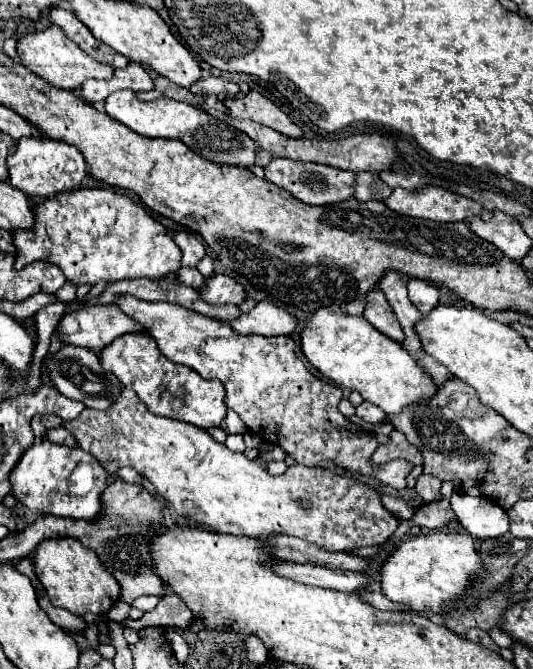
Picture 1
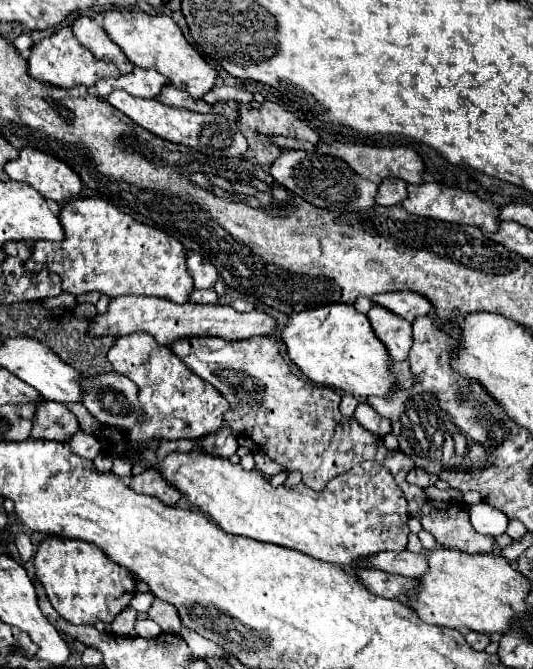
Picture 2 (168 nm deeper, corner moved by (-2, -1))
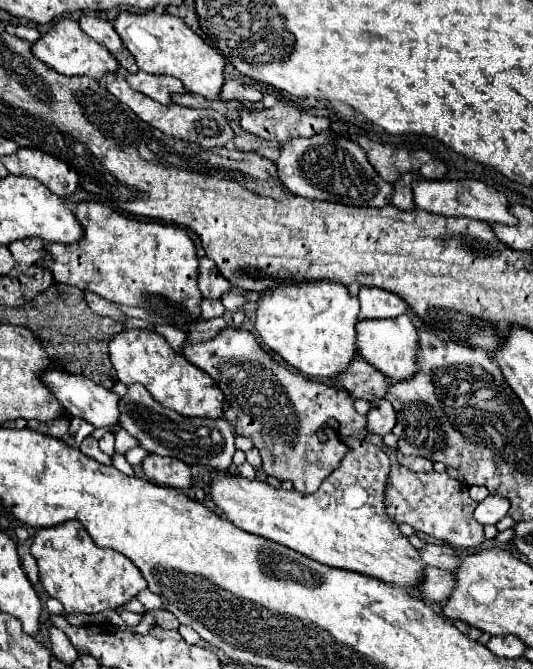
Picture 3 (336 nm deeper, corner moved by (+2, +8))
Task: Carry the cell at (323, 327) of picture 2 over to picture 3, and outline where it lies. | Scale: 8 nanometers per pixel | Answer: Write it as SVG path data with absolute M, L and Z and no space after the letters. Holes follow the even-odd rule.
M329 281L273 285L273 291L265 291L257 301L255 329L263 343L281 355L285 363L307 377L329 379L345 371L357 355L357 313L359 301L349 295L345 285Z

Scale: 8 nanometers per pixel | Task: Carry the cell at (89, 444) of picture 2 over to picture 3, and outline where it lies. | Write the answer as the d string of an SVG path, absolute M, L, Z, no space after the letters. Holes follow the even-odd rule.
M85 439L83 443L81 443L81 447L79 447L87 457L91 457L91 459L95 459L97 463L101 463L101 465L111 465L111 455L105 455L101 449L99 449L99 445L97 445L97 441L95 439Z

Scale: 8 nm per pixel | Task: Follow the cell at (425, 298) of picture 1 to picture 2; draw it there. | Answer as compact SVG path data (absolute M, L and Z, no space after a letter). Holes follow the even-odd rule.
M385 292L385 294L375 294L373 304L379 304L397 316L413 322L417 316L429 314L433 310L433 304L423 296L415 292Z

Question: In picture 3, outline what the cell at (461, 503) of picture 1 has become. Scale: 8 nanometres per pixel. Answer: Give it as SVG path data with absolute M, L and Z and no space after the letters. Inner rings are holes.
M489 495L485 501L481 501L475 509L475 519L481 525L495 525L499 519L503 519L509 511L509 499L499 495Z

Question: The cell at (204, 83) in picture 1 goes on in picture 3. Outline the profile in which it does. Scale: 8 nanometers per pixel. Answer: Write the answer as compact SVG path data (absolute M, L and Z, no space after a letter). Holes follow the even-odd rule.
M227 81L221 91L221 101L261 101L263 93L239 81Z

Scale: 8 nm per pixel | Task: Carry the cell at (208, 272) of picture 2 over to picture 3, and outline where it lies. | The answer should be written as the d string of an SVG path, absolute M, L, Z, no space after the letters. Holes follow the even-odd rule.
M205 257L199 261L199 289L205 299L221 301L221 297L229 293L233 287L229 281L225 281L225 277L221 277L215 263Z

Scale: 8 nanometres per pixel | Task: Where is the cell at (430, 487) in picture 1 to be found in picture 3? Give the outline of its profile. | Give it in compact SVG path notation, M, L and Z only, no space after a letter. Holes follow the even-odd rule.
M397 451L397 461L403 467L407 467L409 471L415 471L415 473L419 473L419 471L427 473L427 471L433 469L433 463L429 459L425 459L425 457L419 457L419 455L403 455L403 453Z

